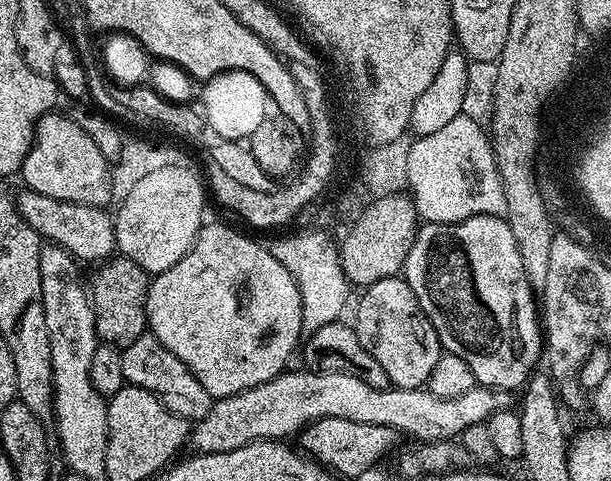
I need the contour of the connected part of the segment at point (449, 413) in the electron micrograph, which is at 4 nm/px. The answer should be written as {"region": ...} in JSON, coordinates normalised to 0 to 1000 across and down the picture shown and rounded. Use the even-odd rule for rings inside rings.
{"region":[[[466,769],[445,792],[432,792],[432,800],[350,830],[342,859],[316,881],[309,919],[314,929],[318,921],[316,936],[327,946],[373,942],[424,913],[473,915],[473,904],[486,906],[507,879],[530,867],[563,867],[563,875],[583,875],[589,884],[628,884],[660,906],[673,904],[678,917],[743,917],[766,884],[794,879],[805,857],[827,848],[828,830],[827,819],[781,800],[753,825],[722,830],[700,809],[682,813],[678,805],[651,800],[609,809],[589,784],[555,771]]]}

